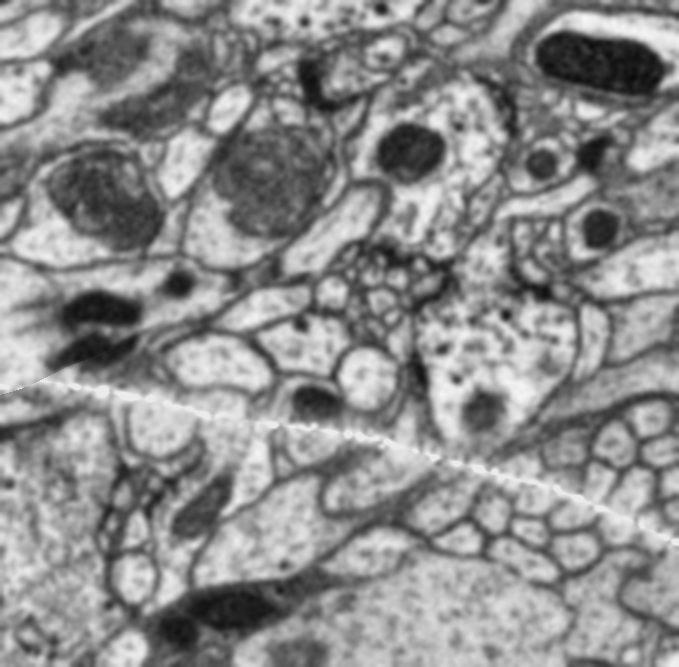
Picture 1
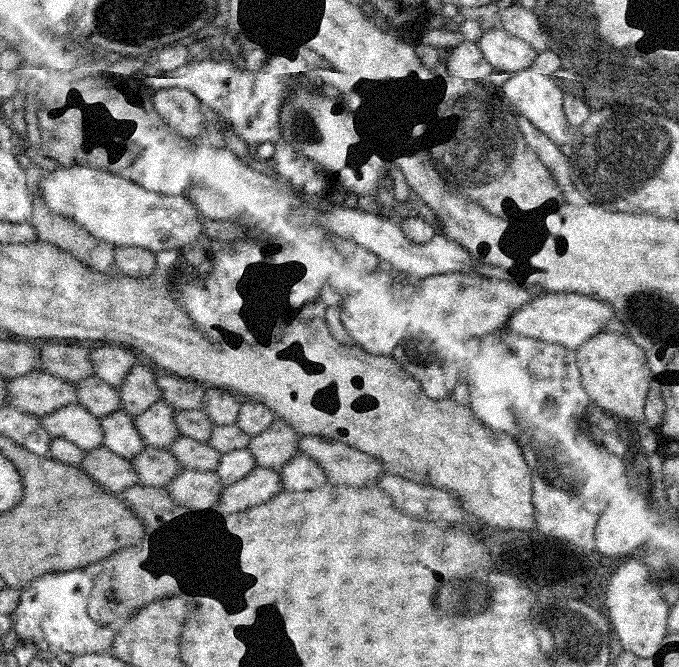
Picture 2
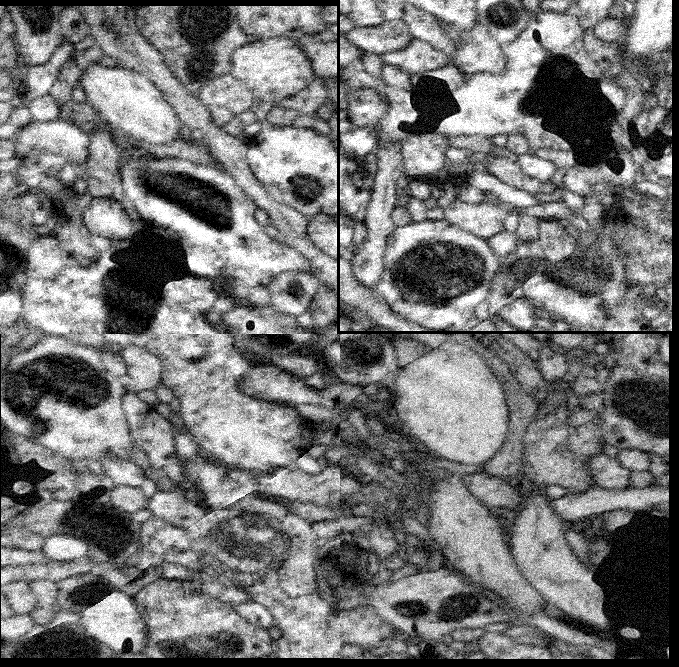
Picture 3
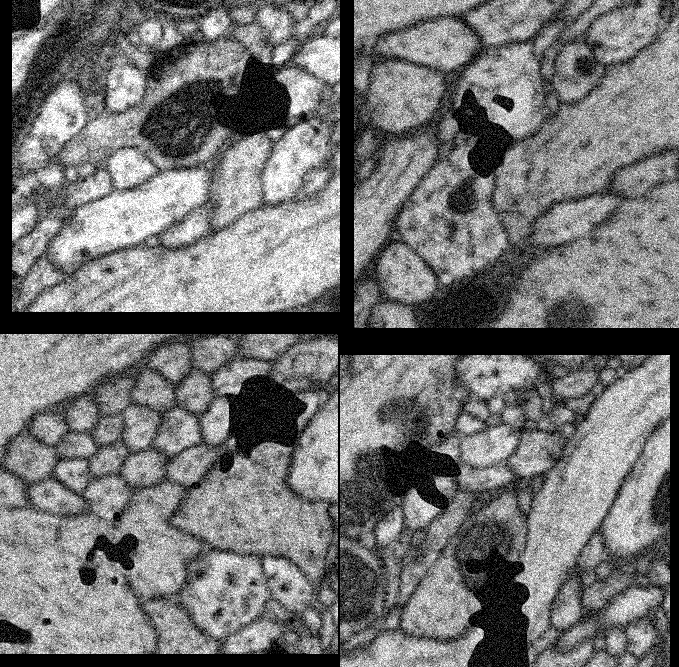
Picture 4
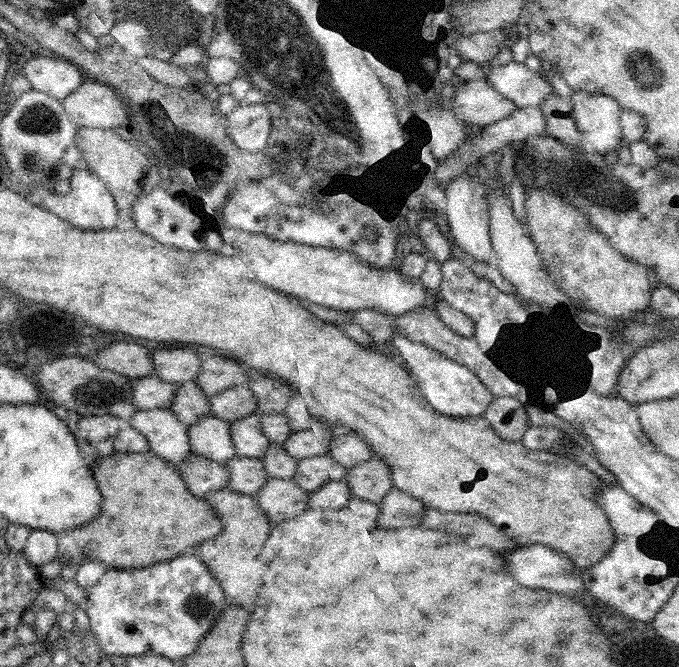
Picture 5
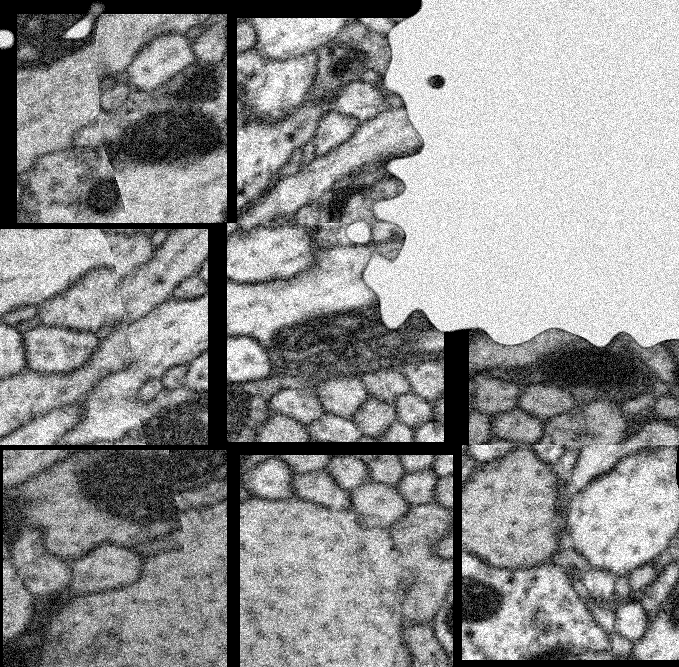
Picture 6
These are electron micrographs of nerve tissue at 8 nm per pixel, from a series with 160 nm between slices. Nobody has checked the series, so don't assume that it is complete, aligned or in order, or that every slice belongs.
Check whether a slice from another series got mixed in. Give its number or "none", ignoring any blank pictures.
3

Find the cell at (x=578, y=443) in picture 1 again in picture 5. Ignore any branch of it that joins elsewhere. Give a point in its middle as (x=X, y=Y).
(x=272, y=395)

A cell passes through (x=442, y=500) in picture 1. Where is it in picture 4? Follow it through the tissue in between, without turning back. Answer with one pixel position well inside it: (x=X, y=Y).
(x=636, y=180)

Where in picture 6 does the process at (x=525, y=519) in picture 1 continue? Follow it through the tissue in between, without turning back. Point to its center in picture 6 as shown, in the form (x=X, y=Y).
(x=350, y=473)

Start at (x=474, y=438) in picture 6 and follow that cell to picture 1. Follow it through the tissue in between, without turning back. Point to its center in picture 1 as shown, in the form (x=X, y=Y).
(x=661, y=453)

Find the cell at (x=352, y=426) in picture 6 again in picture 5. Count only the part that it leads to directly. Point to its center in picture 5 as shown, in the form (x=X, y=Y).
(x=300, y=444)

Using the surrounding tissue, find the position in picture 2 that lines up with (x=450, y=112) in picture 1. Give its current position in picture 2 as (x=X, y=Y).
(x=317, y=60)

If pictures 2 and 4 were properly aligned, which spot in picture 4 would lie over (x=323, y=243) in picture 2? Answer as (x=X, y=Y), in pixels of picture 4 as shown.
(x=647, y=620)

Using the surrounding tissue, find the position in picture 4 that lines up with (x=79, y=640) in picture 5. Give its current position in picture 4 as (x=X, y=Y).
(x=300, y=629)

